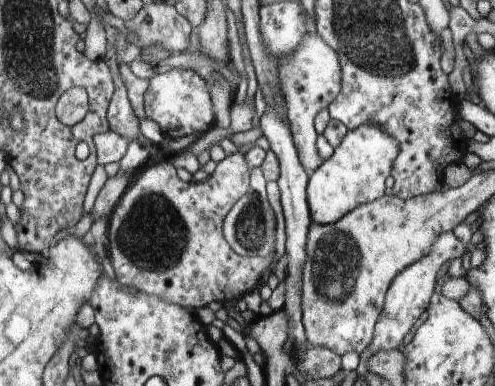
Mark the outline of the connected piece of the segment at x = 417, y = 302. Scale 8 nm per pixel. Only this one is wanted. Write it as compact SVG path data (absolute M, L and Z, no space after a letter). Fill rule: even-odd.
M452 231L444 232L436 238L435 245L432 246L427 256L412 264L397 277L387 293L386 305L384 306L382 317L376 326L374 340L369 347L369 352L372 355L397 350L399 345L408 343L408 339L413 332L411 330L413 323L415 323L420 313L423 313L423 309L427 307L430 301L429 297L433 296L433 279L435 279L437 269L443 263L450 262L453 257L461 258L464 255L463 251L465 249L463 249L461 241L457 241L453 237Z

